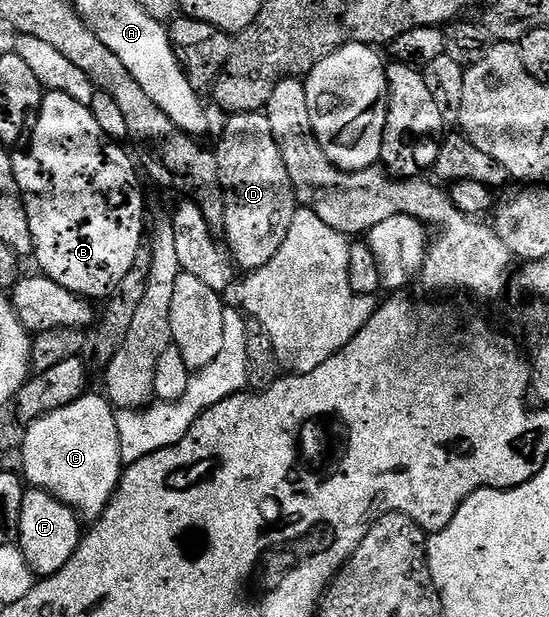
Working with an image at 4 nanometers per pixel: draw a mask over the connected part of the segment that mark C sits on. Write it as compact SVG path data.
M86 394L70 406L56 408L33 420L24 436L23 479L31 487L49 492L84 518L104 513L125 467L113 405L103 395L92 395Z

